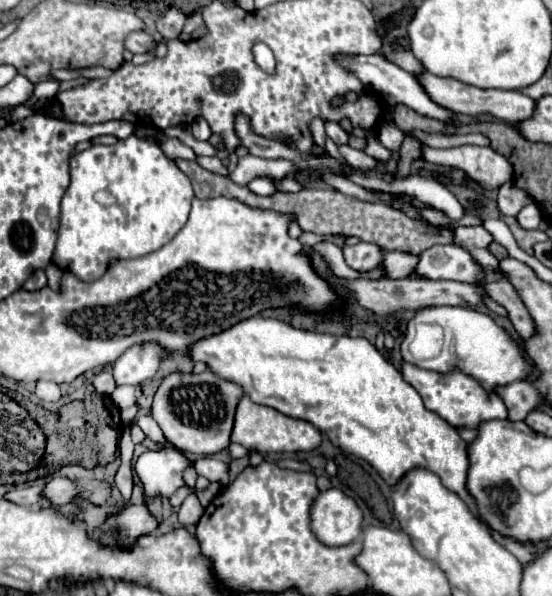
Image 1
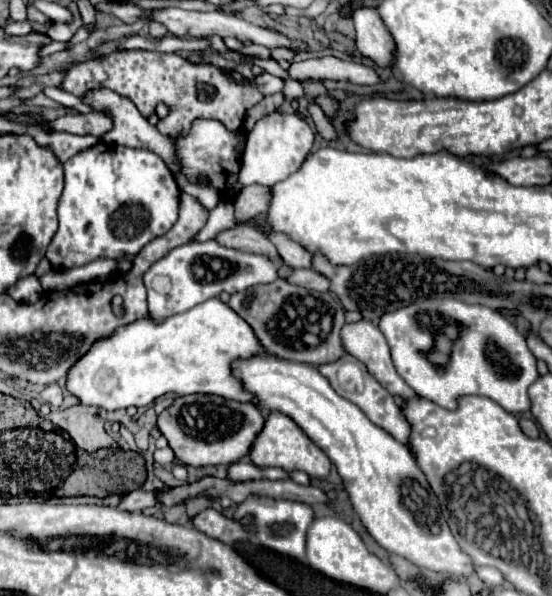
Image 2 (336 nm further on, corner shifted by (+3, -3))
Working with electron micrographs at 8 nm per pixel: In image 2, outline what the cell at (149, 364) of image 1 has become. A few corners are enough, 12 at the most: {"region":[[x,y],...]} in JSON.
{"region":[[217,240],[173,248],[143,276],[149,318],[273,282],[261,254]]}

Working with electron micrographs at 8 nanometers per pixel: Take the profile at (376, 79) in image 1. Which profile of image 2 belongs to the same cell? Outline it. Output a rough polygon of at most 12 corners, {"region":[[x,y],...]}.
{"region":[[165,8],[153,20],[177,38],[233,36],[271,48],[307,52],[303,40],[225,12]]}

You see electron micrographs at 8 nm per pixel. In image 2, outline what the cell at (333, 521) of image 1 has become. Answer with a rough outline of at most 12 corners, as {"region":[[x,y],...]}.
{"region":[[251,496],[235,518],[253,514],[263,546],[305,560],[309,504]]}

